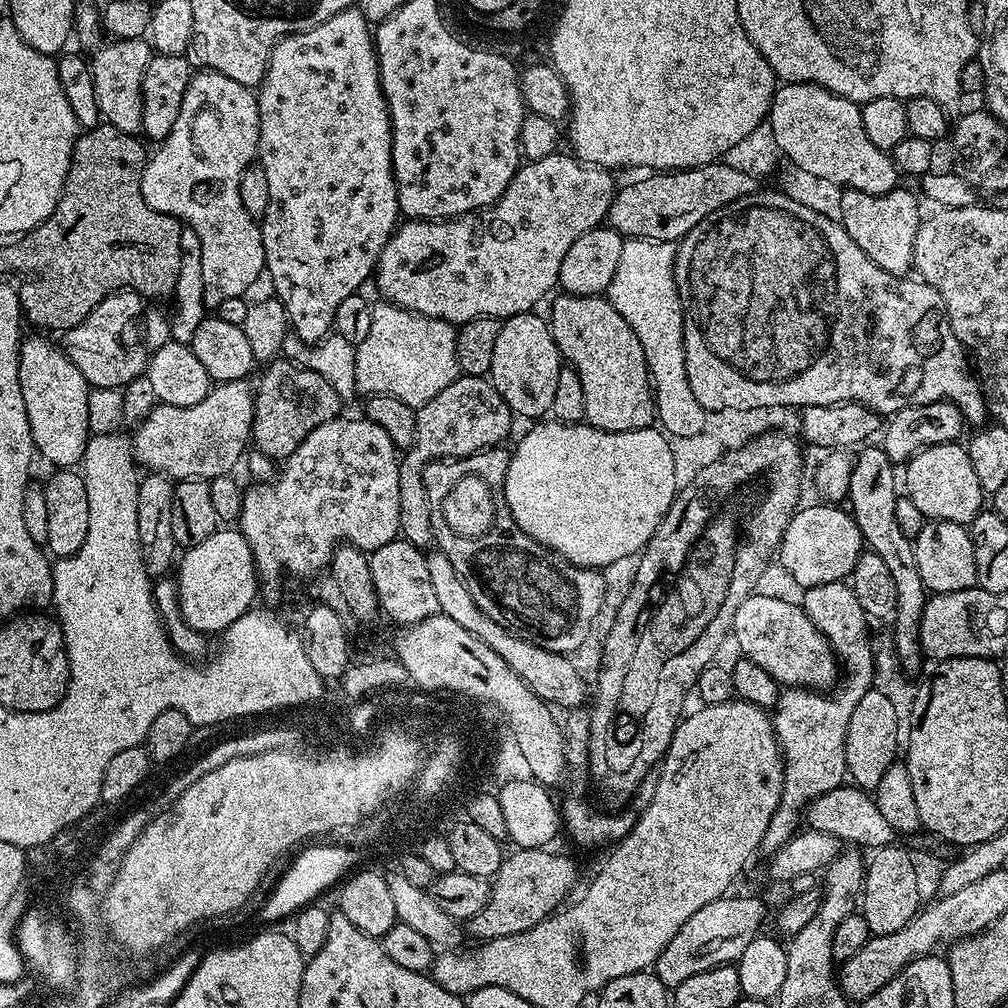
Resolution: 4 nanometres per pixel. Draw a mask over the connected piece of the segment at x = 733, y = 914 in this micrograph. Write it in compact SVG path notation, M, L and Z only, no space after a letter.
M725 894L714 902L706 902L702 910L690 914L682 930L670 938L666 950L660 952L654 971L657 978L668 987L676 988L690 974L702 974L702 970L716 968L720 964L730 964L740 959L742 950L750 946L755 936L761 935L768 908L756 896L732 896Z

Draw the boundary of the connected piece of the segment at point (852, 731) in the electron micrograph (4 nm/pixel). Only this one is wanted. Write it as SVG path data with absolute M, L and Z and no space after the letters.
M872 689L862 696L847 724L846 760L851 781L867 792L875 791L885 770L895 761L898 748L899 707L882 692Z

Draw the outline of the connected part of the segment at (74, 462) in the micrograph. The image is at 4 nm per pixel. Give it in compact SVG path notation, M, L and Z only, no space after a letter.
M40 336L23 341L18 353L20 365L20 389L26 402L26 414L30 422L32 446L56 464L57 469L72 470L83 461L90 435L87 420L87 402L90 386L82 378L82 370L70 362L63 347L51 344Z

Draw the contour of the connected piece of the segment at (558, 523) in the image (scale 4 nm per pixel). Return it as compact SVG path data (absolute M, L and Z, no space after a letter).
M555 418L533 424L536 425L517 442L516 449L514 447L511 449L508 473L504 476L504 497L508 503L508 513L514 518L514 522L518 522L520 529L530 534L530 538L534 538L545 548L555 552L557 556L564 557L580 568L603 570L609 564L618 562L618 558L637 555L656 533L656 527L664 521L668 507L676 499L678 487L675 482L674 454L669 444L669 437L663 431L655 432L651 426L645 426L633 432L607 432L601 428L594 428L587 422L561 424Z

